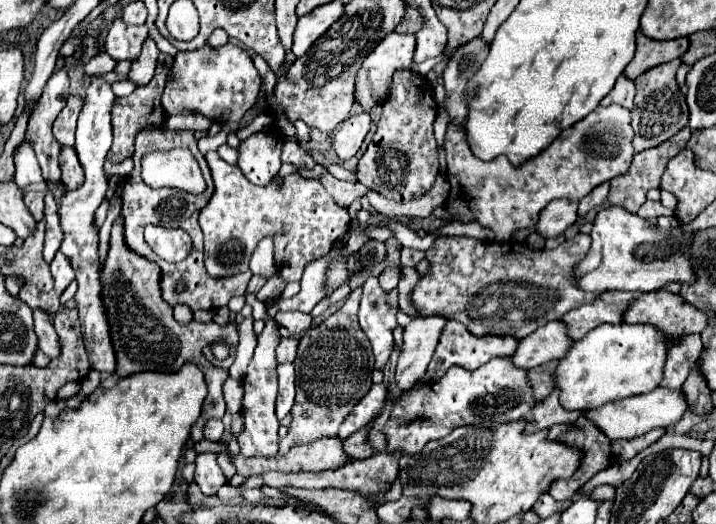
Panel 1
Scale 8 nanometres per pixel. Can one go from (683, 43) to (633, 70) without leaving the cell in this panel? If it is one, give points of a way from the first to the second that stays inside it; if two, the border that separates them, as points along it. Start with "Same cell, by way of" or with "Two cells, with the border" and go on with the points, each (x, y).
Same cell, by way of (660, 55)

